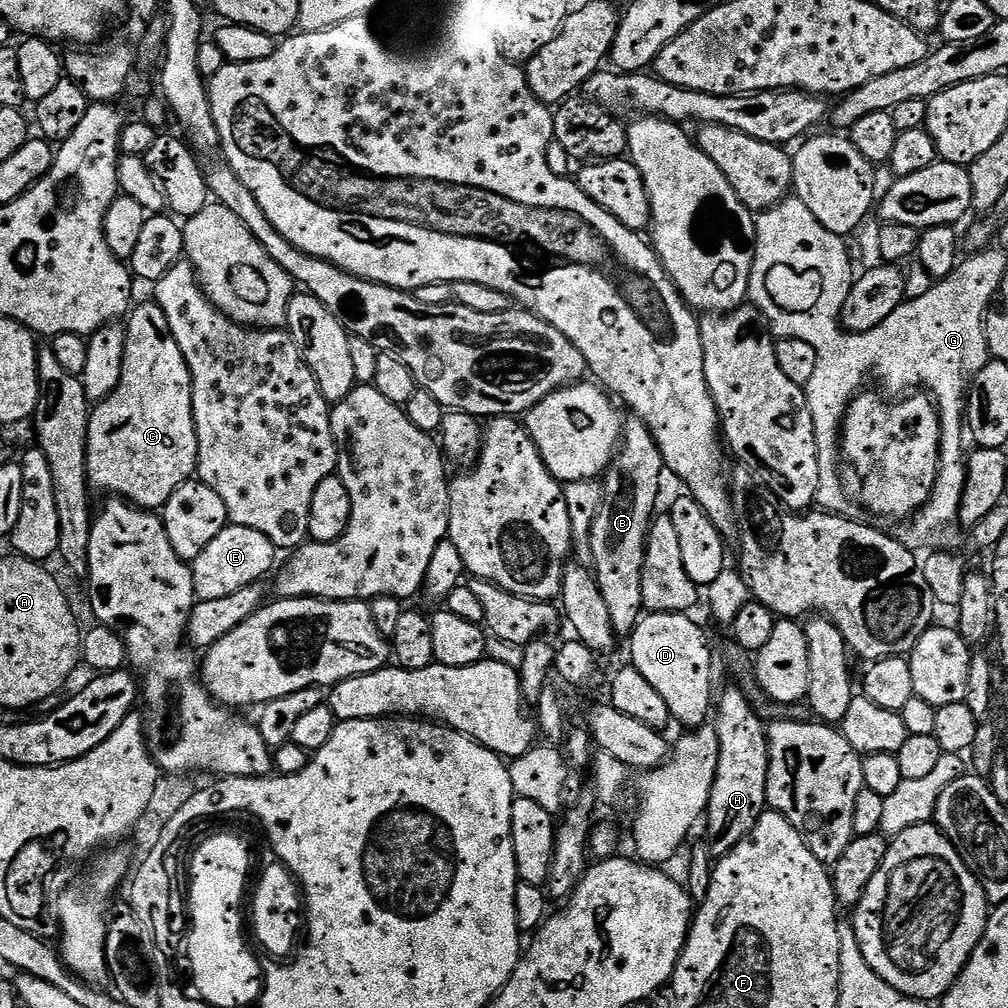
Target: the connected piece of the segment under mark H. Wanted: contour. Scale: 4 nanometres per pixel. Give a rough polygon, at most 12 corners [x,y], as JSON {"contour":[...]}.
{"contour":[[742,690],[714,712],[706,813],[719,858],[766,810],[768,729]]}

